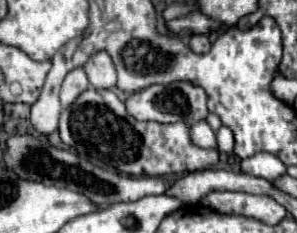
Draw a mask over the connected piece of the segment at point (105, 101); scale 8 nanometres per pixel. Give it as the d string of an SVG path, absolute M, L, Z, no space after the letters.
M90 87L70 109L64 109L60 115L60 137L76 151L90 155L92 159L100 159L120 173L134 177L182 175L208 169L218 163L218 149L202 149L194 145L186 123L162 125L156 121L136 121L126 113L124 103L108 89L96 91Z

